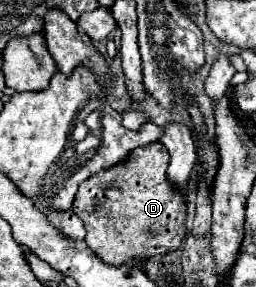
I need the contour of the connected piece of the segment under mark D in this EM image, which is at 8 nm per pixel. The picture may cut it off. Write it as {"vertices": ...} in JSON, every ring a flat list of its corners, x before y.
{"vertices":[[161,141,137,147,127,161,89,177,77,191,73,211,85,223,87,245,109,265,147,261,175,251,185,237,187,201,167,179,169,153]]}

